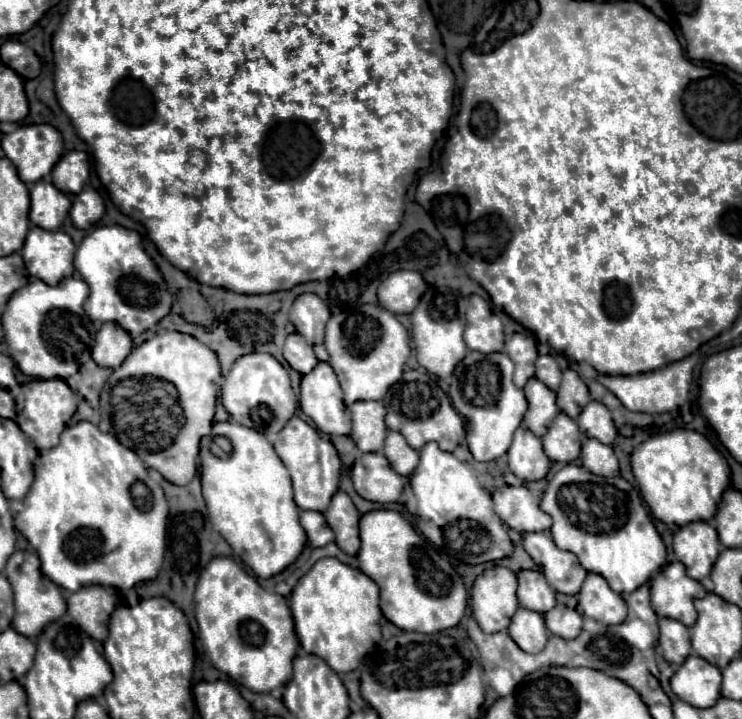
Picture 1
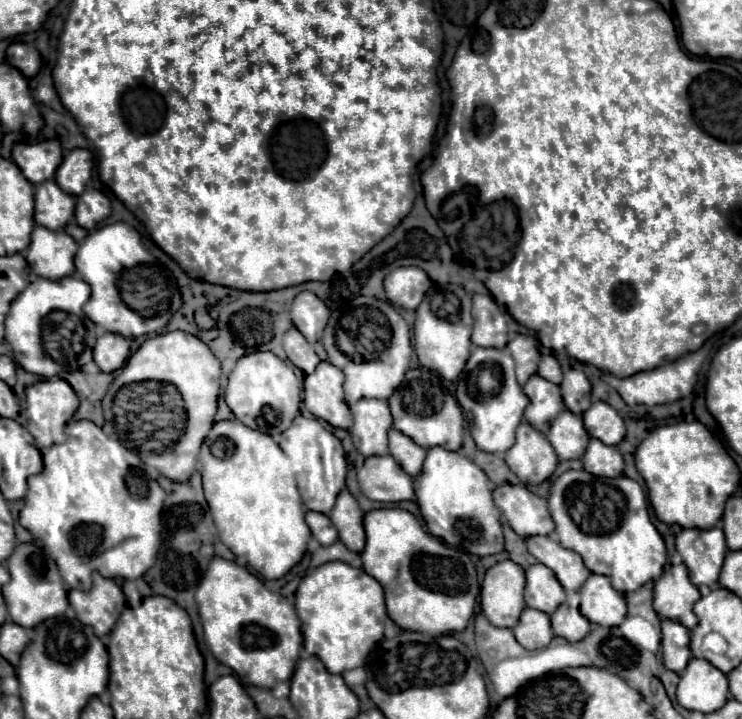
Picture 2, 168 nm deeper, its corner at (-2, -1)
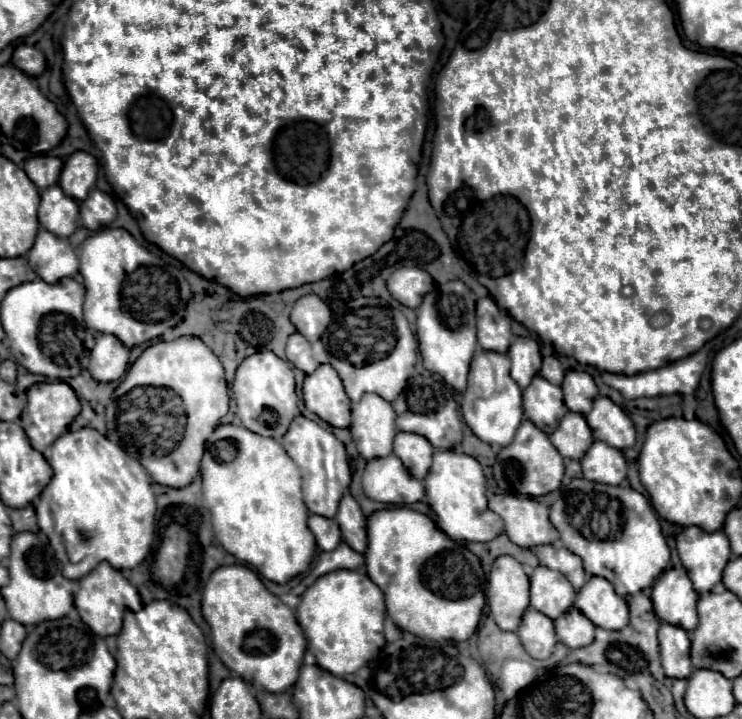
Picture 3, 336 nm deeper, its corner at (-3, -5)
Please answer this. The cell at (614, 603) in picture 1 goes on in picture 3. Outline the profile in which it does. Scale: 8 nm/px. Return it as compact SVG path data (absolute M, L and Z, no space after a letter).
M592 577L576 597L576 607L596 625L608 631L618 631L628 625L628 605L616 595L610 581Z

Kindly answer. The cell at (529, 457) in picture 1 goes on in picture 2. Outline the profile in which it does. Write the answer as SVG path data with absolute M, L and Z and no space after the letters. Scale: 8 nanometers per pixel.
M527 421L517 427L517 441L505 453L507 467L525 485L539 485L547 481L555 473L557 461L559 459L551 443Z

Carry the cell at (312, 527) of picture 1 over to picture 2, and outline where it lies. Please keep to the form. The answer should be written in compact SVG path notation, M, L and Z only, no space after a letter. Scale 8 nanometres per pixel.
M307 511L307 525L309 525L313 537L321 545L333 545L337 541L337 529L333 527L333 523L327 515L317 513L317 511Z

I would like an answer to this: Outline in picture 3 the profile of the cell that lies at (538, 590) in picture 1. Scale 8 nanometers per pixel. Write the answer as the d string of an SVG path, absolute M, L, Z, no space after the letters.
M538 565L530 575L530 607L556 619L576 599L576 591L570 581L554 569Z

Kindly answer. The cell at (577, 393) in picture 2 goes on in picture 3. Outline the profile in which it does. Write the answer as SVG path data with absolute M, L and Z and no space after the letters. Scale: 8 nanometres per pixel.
M568 371L562 383L566 407L574 413L586 415L598 397L598 387L594 379L584 371Z

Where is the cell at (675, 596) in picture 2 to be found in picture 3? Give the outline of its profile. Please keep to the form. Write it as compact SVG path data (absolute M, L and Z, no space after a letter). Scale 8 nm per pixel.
M684 567L666 569L652 589L652 603L656 615L686 631L692 631L698 625L696 613L698 593L692 589L690 577Z

